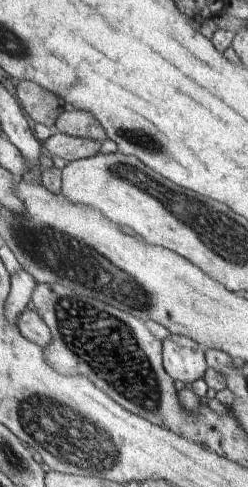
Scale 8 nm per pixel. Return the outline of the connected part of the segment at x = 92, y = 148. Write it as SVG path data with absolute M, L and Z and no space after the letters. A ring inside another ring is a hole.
M58 132L43 142L42 147L47 155L58 155L58 157L62 157L66 162L69 162L100 153L102 143Z

